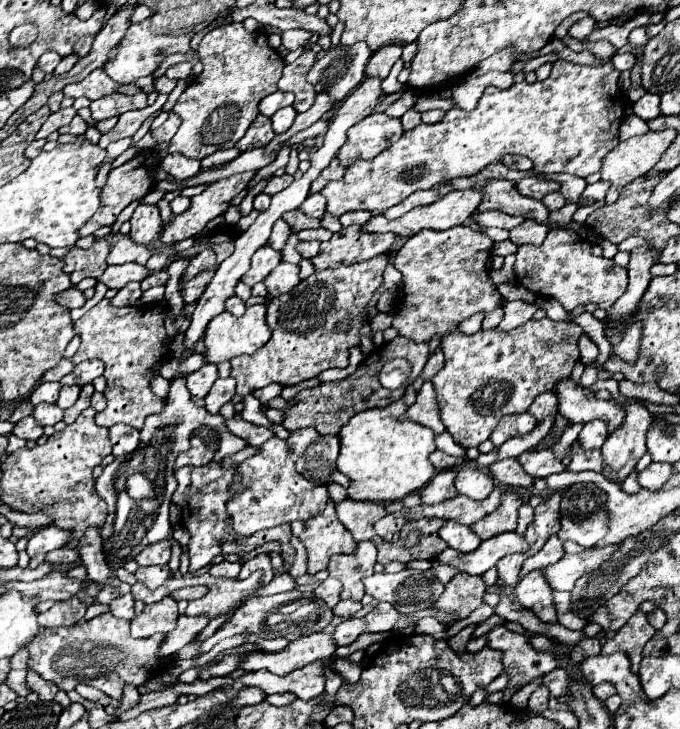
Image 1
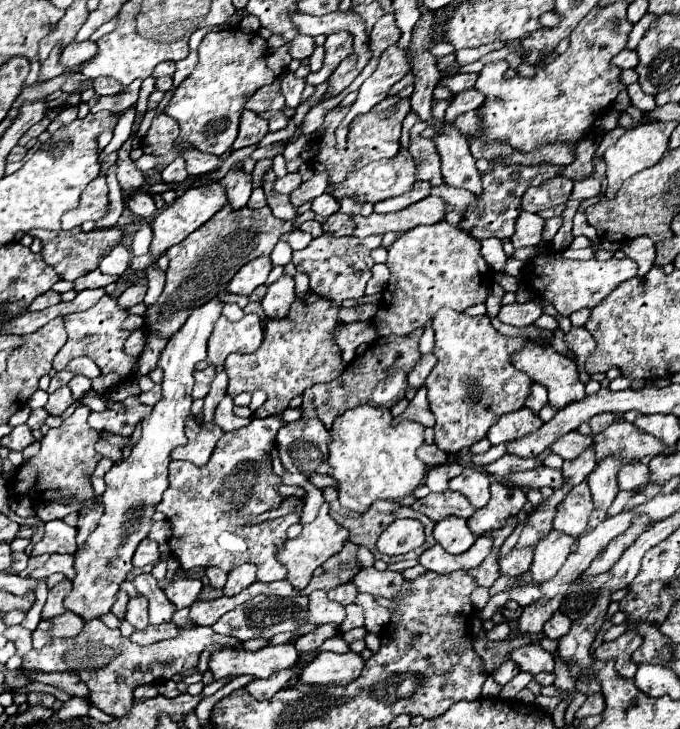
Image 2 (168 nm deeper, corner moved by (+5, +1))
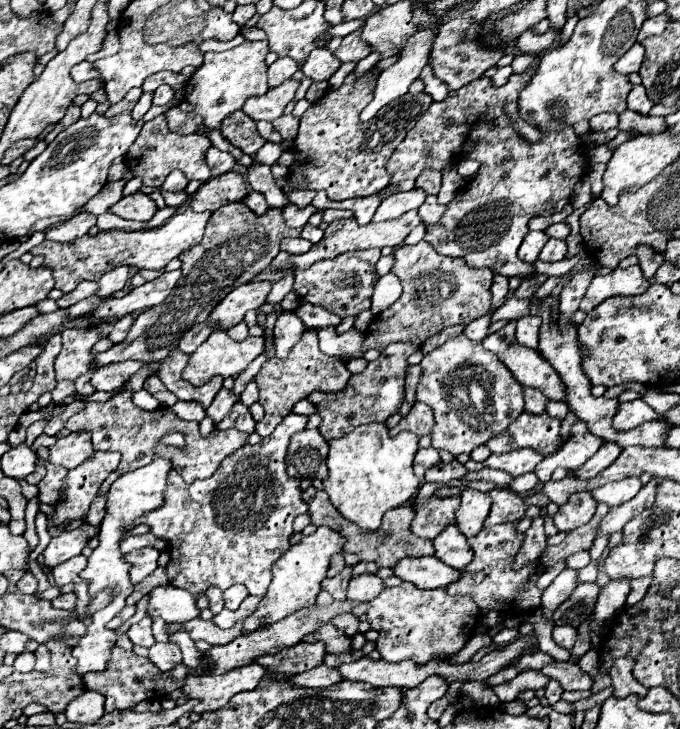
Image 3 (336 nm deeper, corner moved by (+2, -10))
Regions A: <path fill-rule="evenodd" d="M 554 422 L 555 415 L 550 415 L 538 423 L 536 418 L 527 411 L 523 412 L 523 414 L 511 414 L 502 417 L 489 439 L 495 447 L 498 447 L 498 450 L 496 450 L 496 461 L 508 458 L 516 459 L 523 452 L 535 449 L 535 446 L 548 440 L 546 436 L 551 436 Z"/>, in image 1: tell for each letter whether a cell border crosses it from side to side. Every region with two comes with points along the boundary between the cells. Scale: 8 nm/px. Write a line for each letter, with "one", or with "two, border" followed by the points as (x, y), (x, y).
A: two, border (539, 423), (528, 433), (511, 437), (498, 447)

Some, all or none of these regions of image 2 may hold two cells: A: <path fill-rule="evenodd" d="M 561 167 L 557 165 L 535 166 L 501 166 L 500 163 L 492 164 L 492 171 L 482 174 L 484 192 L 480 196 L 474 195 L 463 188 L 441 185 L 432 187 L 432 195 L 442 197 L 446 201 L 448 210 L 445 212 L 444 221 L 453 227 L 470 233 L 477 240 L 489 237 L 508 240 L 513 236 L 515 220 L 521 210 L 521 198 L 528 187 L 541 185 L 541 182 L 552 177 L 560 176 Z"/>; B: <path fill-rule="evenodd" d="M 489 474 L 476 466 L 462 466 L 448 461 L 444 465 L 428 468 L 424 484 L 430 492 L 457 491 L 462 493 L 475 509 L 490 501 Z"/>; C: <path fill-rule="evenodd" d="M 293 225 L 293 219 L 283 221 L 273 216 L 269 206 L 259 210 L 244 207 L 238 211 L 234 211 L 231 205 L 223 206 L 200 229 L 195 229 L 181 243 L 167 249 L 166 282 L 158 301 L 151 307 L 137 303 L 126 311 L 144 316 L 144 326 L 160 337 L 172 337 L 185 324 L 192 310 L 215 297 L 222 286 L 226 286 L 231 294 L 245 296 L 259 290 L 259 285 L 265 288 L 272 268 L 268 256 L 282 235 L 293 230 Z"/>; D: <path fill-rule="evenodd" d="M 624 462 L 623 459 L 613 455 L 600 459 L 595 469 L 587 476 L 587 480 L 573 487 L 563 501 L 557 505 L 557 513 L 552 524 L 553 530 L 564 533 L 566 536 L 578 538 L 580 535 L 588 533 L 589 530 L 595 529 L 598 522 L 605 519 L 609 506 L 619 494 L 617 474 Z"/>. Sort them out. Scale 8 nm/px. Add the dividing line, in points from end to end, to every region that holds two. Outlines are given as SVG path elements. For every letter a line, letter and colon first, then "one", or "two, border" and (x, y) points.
A: two, border (476, 196), (475, 200), (467, 208), (467, 213), (458, 226)
B: two, border (464, 466), (461, 472), (448, 483), (449, 489)
C: two, border (267, 256), (261, 254), (246, 262), (226, 285)
D: two, border (586, 481), (593, 508), (588, 518), (587, 526), (583, 530), (584, 532)

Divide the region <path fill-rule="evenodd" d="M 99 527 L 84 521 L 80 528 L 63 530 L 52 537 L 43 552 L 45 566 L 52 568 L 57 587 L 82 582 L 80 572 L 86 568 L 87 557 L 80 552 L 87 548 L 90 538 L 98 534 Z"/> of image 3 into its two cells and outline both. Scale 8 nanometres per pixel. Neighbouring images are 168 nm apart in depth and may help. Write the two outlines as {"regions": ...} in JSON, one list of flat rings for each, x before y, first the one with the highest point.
{"regions":[[[84,521,80,528,73,530,63,530,58,536,52,537,50,544,43,552,45,566,54,569,59,564,63,564,66,560,75,558,87,544,90,538,94,538,98,534,99,527,93,526]],[[79,554,71,560,66,560,63,564,59,564,52,569,54,584,57,587,66,587,69,584,78,585,79,582,83,581,80,572,86,568,86,565,87,557,82,554]]]}

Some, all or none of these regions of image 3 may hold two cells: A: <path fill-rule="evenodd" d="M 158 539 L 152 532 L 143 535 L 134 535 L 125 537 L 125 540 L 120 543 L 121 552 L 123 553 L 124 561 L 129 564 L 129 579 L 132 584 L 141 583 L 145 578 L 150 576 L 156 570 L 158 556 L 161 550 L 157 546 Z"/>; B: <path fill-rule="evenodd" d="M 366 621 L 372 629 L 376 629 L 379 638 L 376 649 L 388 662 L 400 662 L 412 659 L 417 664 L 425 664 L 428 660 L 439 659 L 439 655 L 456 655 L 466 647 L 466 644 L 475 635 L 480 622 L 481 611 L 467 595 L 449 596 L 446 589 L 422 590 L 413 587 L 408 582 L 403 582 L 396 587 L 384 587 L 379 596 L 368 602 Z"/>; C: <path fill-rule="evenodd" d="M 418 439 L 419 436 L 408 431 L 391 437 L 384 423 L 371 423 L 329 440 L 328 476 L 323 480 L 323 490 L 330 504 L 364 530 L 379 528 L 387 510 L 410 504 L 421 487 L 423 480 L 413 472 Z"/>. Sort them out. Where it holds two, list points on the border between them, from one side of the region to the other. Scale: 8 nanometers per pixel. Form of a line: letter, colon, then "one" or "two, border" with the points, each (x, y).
A: two, border (156, 546), (146, 545), (132, 549), (123, 555)
B: one
C: one

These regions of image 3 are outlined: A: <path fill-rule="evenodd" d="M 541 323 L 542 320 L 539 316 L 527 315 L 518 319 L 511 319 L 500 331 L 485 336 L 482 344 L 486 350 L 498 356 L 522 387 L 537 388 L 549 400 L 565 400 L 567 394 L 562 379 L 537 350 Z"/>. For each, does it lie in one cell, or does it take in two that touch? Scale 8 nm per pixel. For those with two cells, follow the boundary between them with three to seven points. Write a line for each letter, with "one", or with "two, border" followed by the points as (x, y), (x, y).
A: two, border (516, 319), (514, 326), (515, 338), (526, 347), (536, 349)

